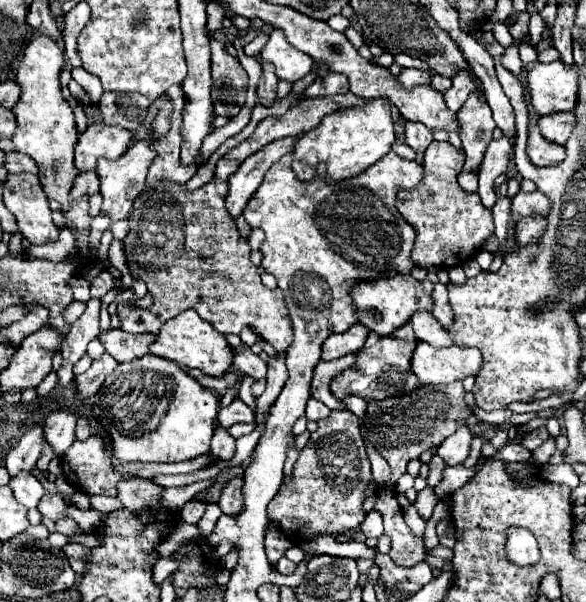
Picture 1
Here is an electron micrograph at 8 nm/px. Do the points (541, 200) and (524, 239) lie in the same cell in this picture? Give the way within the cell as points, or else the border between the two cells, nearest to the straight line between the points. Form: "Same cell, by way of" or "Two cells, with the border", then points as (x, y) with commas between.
Two cells, with the border (514, 229), (516, 222), (520, 218), (525, 218), (535, 213), (541, 214), (542, 216), (546, 217)

